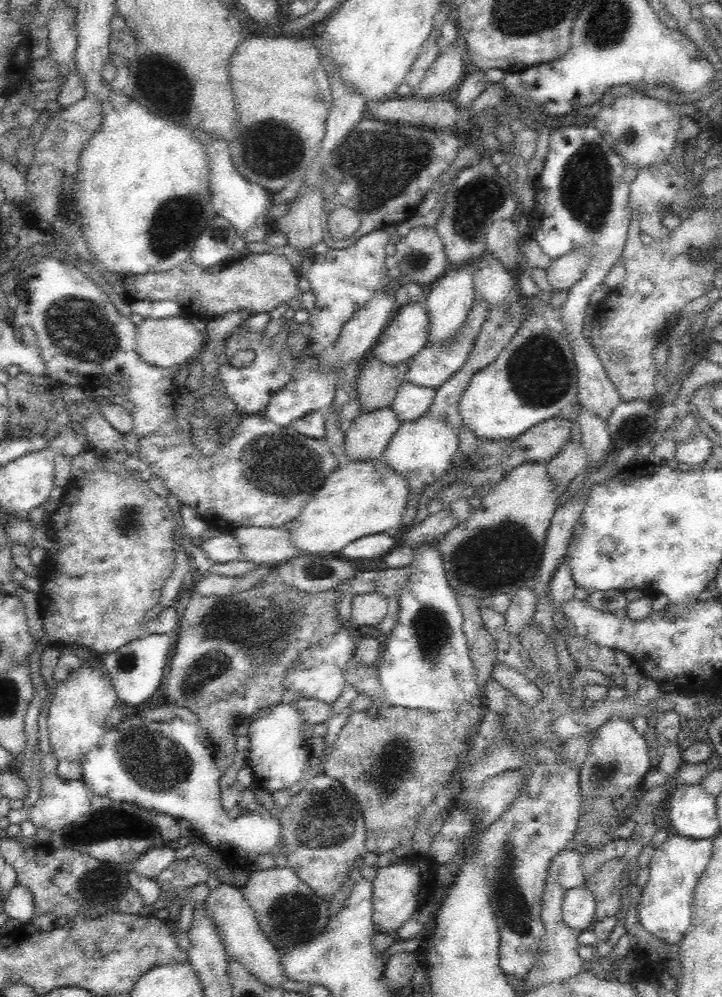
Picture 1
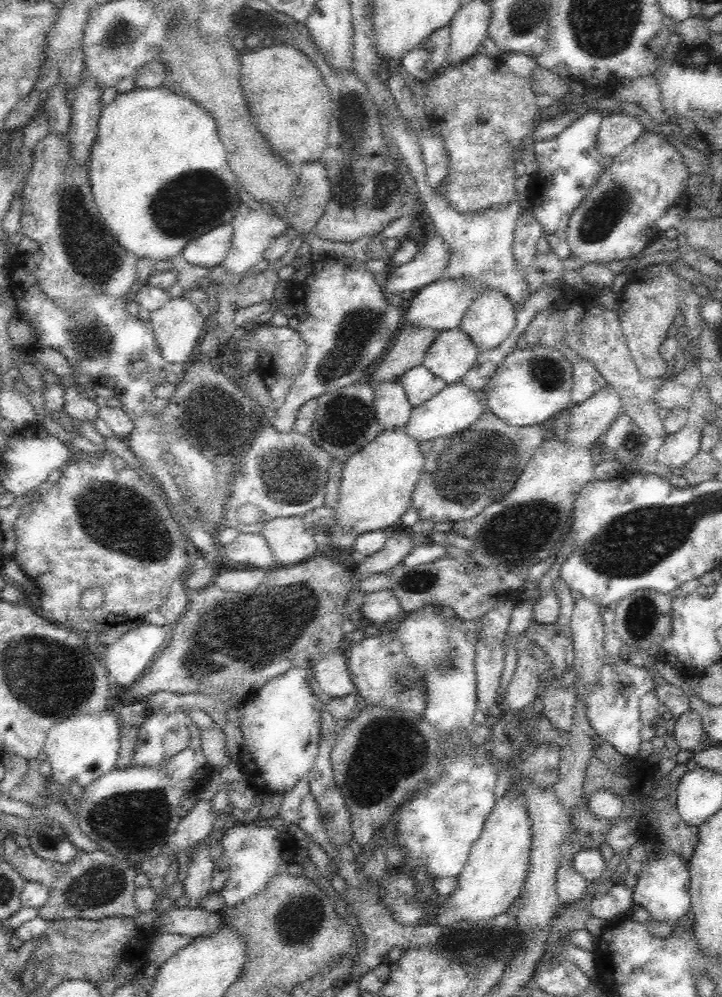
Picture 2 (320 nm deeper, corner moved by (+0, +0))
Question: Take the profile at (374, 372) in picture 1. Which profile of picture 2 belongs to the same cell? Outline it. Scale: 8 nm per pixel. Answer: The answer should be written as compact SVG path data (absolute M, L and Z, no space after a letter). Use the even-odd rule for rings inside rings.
M404 321L393 338L394 345L388 349L388 353L372 374L371 384L399 382L399 378L408 370L422 365L426 351L437 333L428 327L412 327Z

